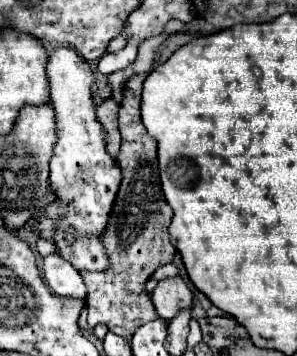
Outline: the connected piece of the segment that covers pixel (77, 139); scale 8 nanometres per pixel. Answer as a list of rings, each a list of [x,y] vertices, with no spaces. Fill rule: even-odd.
[[[70,47],[52,49],[46,63],[46,75],[50,83],[52,107],[56,111],[56,145],[50,159],[50,185],[56,191],[56,201],[48,205],[38,229],[42,237],[52,237],[56,241],[56,251],[60,251],[62,257],[70,261],[78,271],[100,271],[108,267],[108,259],[102,243],[98,241],[98,235],[108,221],[108,213],[112,209],[122,173],[116,167],[116,161],[106,153],[106,133],[96,119],[96,111],[92,109],[94,75],[90,65]],[[60,201],[68,201],[70,209],[64,215],[60,229],[54,233],[54,219]],[[66,227],[78,229],[82,237],[74,243],[66,243]]]

